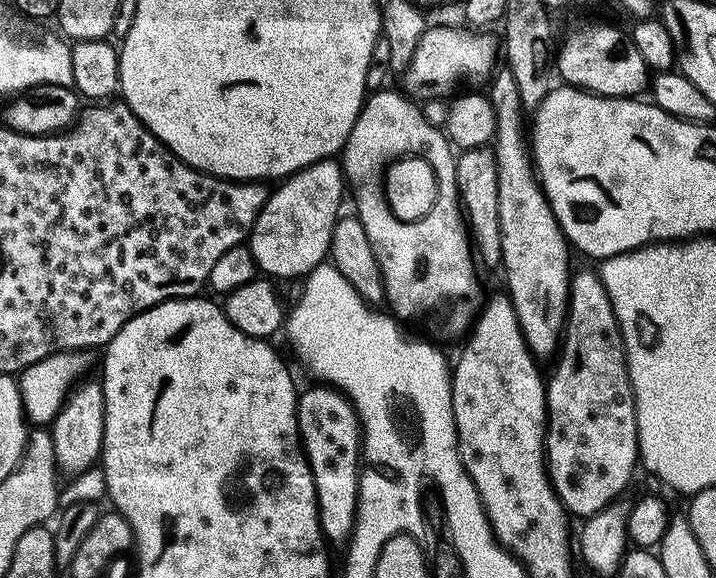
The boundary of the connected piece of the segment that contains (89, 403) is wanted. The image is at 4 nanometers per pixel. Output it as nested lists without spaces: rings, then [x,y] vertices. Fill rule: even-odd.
[[[81,383],[68,397],[64,408],[50,425],[54,438],[56,466],[68,476],[84,476],[92,467],[101,463],[106,438],[106,398],[103,383]]]

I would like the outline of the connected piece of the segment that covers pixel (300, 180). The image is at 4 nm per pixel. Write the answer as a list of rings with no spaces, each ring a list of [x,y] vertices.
[[[335,159],[323,160],[296,176],[290,176],[279,185],[277,192],[269,195],[266,206],[252,228],[250,247],[257,269],[273,281],[300,280],[312,275],[312,271],[329,259],[336,223],[342,219],[340,207],[344,204],[346,177],[343,167]]]

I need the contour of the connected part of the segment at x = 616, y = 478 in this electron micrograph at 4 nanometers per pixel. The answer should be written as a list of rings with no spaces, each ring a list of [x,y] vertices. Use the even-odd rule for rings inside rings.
[[[577,271],[572,277],[571,304],[556,369],[547,377],[548,390],[548,476],[556,496],[573,517],[587,518],[606,510],[632,484],[640,459],[640,435],[636,417],[636,399],[628,369],[622,330],[606,294],[599,271]]]

